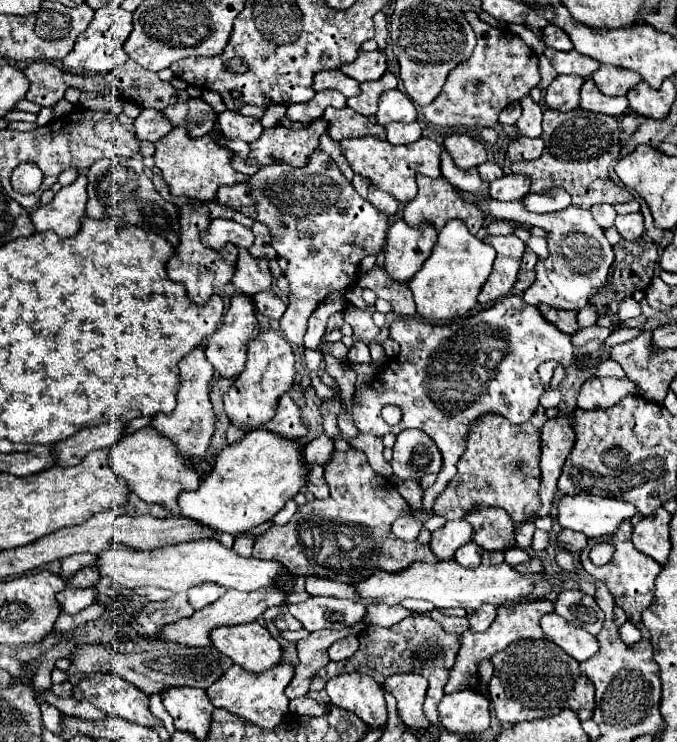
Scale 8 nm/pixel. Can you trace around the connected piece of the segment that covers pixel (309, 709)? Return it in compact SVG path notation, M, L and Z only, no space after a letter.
M307 696L289 702L289 710L293 714L305 714L305 716L323 716L329 712L329 708L331 704L319 704L317 700L311 700Z

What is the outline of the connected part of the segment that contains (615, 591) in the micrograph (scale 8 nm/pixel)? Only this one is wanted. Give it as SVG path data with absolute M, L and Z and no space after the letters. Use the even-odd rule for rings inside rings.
M625 520L625 524L621 524L621 528L617 530L617 534L613 536L605 536L605 538L593 538L589 540L587 548L583 550L583 556L581 556L581 564L585 568L587 574L591 574L593 578L605 578L607 580L607 586L611 590L611 596L615 600L615 606L623 608L625 614L627 614L627 620L631 624L641 624L641 612L651 604L653 600L653 590L655 590L655 578L657 574L661 572L661 566L655 562L655 560L649 560L649 556L641 556L641 552L637 552L629 540L631 536L631 530L633 530L633 524L631 520ZM599 542L609 542L615 546L615 554L611 558L609 564L605 566L595 566L591 560L589 560L589 552L595 544Z

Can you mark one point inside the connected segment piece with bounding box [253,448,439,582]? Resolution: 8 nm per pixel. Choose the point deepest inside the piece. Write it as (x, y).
(362, 505)

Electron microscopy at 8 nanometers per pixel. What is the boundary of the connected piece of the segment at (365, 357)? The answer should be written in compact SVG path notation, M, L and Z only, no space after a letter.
M365 342L353 344L353 348L349 350L349 362L357 362L357 364L367 364L367 362L371 362L371 358L369 358L369 348L367 348Z

